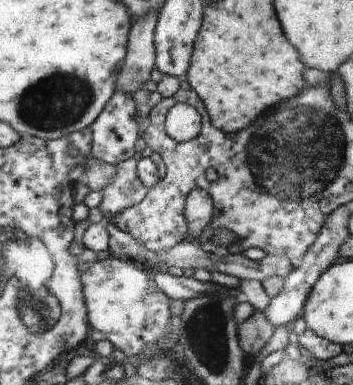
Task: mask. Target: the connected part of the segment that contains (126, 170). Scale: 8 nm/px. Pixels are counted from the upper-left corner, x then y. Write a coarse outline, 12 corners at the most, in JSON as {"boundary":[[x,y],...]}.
{"boundary":[[135,159],[115,166],[98,206],[109,222],[140,203],[148,188]]}

